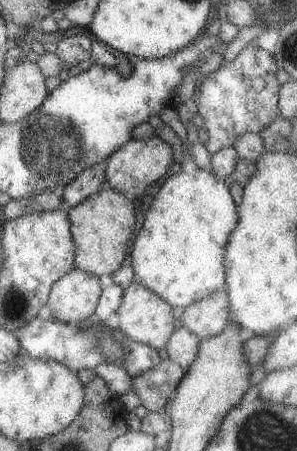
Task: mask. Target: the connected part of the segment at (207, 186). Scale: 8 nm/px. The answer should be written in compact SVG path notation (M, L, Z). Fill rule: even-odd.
M197 169L193 174L184 173L179 171L169 178L165 179L163 185L159 188L156 196L145 214L145 220L143 226L139 230L135 240L133 240L133 246L130 249L131 262L134 270L135 276L139 278L139 284L143 285L145 288L151 290L152 293L159 295L167 304L170 304L173 308L181 306L181 308L187 308L190 304L209 296L214 293L218 288L225 286L226 284L226 272L224 267L224 254L226 251L227 242L229 242L229 234L233 232L235 226L238 223L238 207L235 206L233 198L229 193L229 188L225 186L221 179L218 179L215 174L211 174L203 169Z

